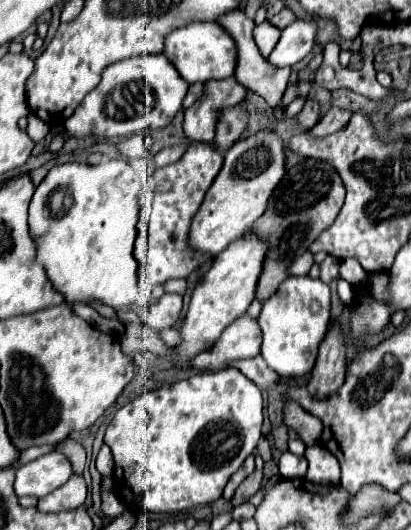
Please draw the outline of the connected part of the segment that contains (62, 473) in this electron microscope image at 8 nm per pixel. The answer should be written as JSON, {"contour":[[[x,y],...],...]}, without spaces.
{"contour":[[[48,453],[36,461],[22,465],[16,471],[16,495],[32,495],[32,497],[46,497],[58,487],[62,487],[72,477],[70,461],[60,453]]]}

